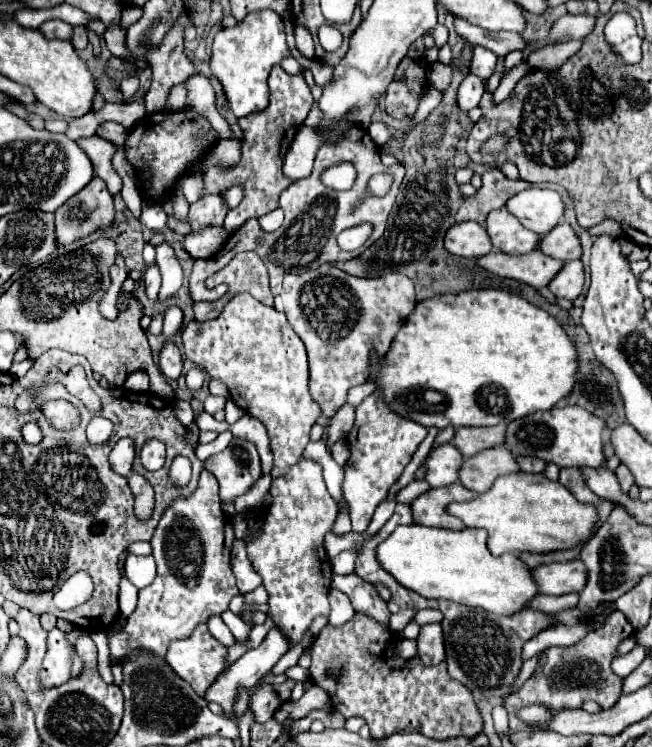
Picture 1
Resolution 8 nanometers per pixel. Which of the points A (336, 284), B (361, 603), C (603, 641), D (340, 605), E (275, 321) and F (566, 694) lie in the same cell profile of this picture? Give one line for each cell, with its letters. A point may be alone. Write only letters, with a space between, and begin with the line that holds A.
A
B
C F
D
E

